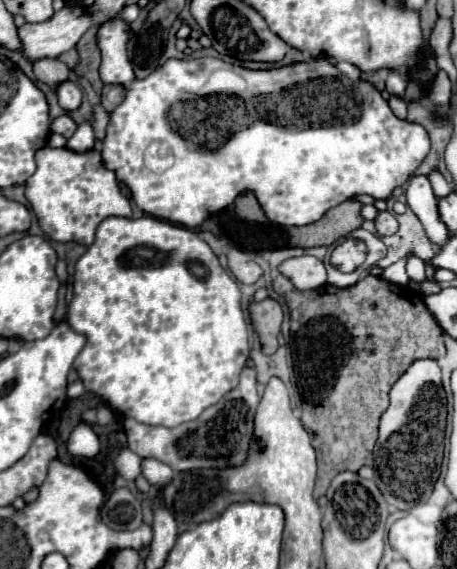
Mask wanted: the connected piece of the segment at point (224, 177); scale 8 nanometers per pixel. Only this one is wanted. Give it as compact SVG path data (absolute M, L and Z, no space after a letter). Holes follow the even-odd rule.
M111 19L97 33L97 41L99 41L101 57L103 57L101 69L99 69L101 81L105 85L123 85L125 87L123 103L117 105L109 113L107 135L103 139L103 151L101 153L103 153L103 159L105 159L105 167L109 167L117 175L117 179L123 181L131 189L131 195L133 195L137 207L147 215L153 215L157 219L165 219L165 221L195 229L207 217L225 209L227 205L231 205L237 199L237 195L241 195L243 191L253 191L257 201L261 203L265 215L269 217L269 221L273 221L277 225L285 225L285 227L289 227L289 225L309 225L313 221L319 221L325 211L329 211L331 207L351 199L353 195L371 195L375 199L387 199L393 193L395 187L401 187L415 173L415 169L421 165L421 161L429 153L429 135L421 125L397 119L393 115L393 111L389 109L387 101L381 97L381 93L373 85L369 85L367 81L351 81L323 55L319 59L315 59L313 63L297 63L297 65L289 65L289 67L281 67L281 69L267 69L267 71L249 71L249 69L235 67L234 63L227 63L214 57L167 59L161 67L155 69L155 73L147 75L145 79L137 79L133 69L134 65L127 53L127 31L129 31L129 25L123 23L123 19ZM151 165L163 165L163 167L167 165L167 169L163 173L157 173L157 171L153 171Z

